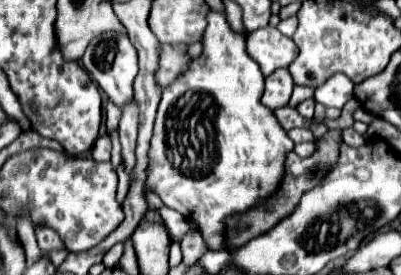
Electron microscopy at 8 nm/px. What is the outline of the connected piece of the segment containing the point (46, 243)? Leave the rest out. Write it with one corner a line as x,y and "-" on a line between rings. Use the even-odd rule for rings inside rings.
36,229
36,239
38,239
38,245
42,249
42,253
50,253
50,251
62,251
66,249
62,239
58,237
56,231
50,231
50,229

